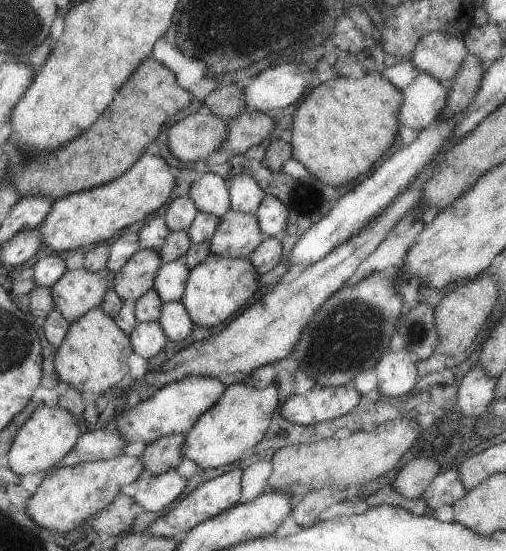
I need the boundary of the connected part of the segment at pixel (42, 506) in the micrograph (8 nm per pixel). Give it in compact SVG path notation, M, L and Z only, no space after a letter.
M122 452L106 460L83 462L58 469L43 477L34 495L29 497L25 511L38 525L46 529L54 529L60 533L70 531L108 506L120 493L120 489L134 482L143 470L143 462L138 455L130 457Z

